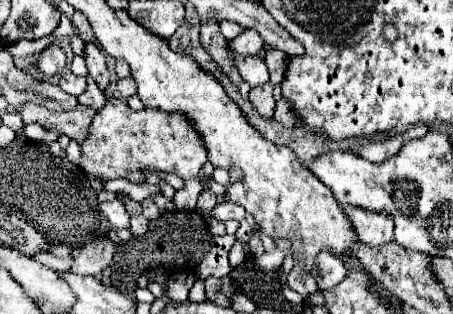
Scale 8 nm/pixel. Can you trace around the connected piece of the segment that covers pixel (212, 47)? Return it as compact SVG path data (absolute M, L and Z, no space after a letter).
M217 22L201 24L201 46L213 58L217 68L221 68L221 72L225 72L225 76L229 76L229 80L239 88L243 80L241 80L237 68L231 64L231 58L227 54L227 40L221 36Z

